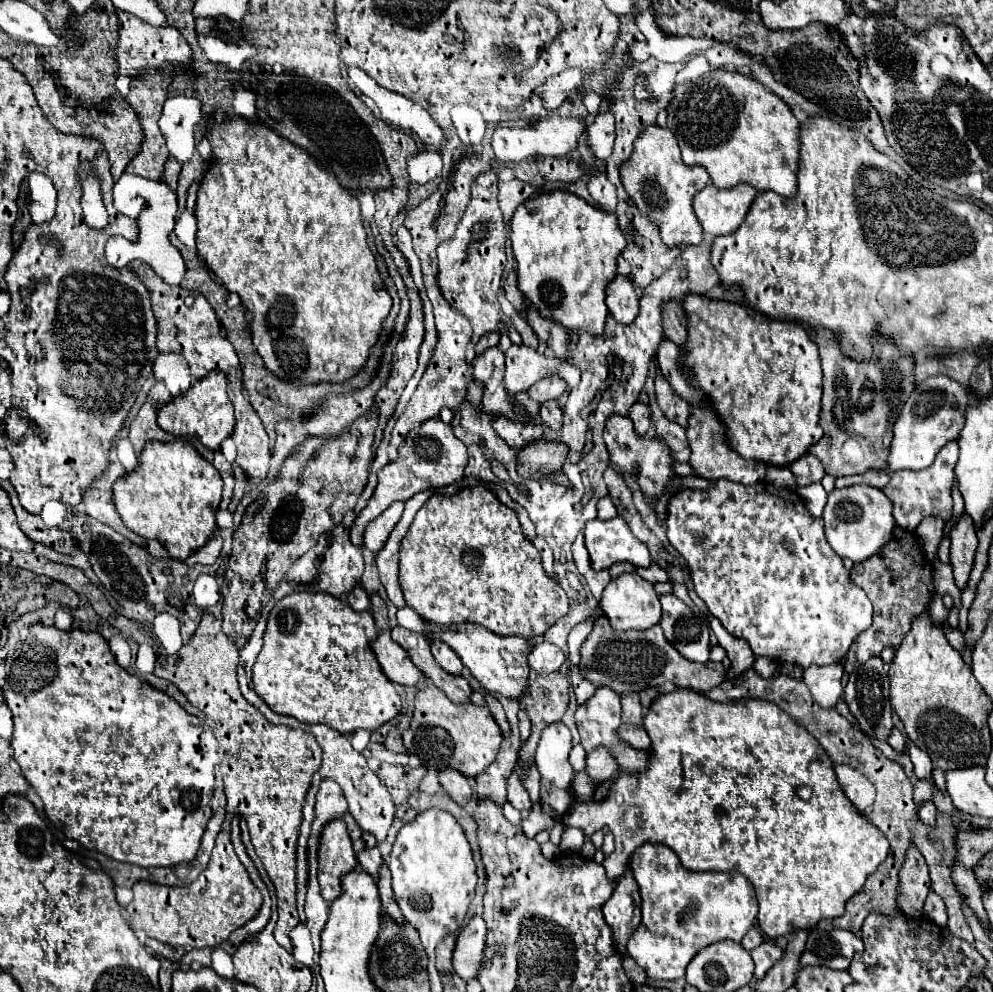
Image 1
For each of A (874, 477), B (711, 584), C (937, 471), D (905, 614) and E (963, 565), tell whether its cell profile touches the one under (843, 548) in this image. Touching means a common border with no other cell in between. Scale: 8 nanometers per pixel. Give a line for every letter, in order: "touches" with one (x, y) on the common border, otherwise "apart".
A: touches (860, 483)
B: touches (827, 540)
C: touches (892, 506)
D: touches (881, 550)
E: apart

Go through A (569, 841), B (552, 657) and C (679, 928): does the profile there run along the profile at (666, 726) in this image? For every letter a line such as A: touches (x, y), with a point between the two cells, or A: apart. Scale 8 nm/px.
A: touches (581, 829)
B: apart
C: touches (701, 871)

